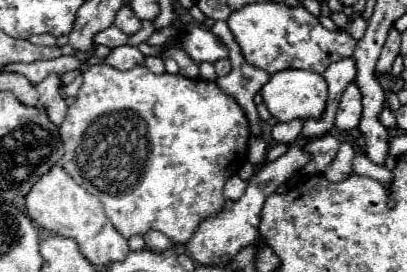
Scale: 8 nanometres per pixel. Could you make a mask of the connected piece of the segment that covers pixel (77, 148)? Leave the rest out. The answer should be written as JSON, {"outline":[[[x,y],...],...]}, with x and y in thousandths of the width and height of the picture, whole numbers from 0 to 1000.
{"outline":[[[233,235],[219,243],[204,265],[204,316],[194,324],[189,368],[170,390],[170,412],[160,426],[160,449],[145,471],[155,529],[160,529],[160,574],[150,588],[155,625],[194,676],[204,684],[214,706],[224,706],[229,721],[238,721],[248,735],[248,750],[258,757],[258,787],[263,801],[278,816],[278,831],[287,838],[287,853],[307,875],[327,868],[327,860],[356,860],[366,846],[391,846],[400,853],[410,875],[420,875],[430,897],[455,897],[469,860],[484,846],[484,824],[509,801],[533,787],[548,750],[553,750],[553,721],[548,721],[548,676],[558,669],[558,654],[577,647],[592,610],[607,596],[607,522],[612,522],[612,441],[597,419],[597,404],[587,397],[587,382],[577,382],[577,368],[568,368],[568,353],[558,353],[528,301],[499,301],[499,294],[464,294],[445,272],[376,272],[361,243],[332,243],[312,265],[273,250],[268,235]]]}

